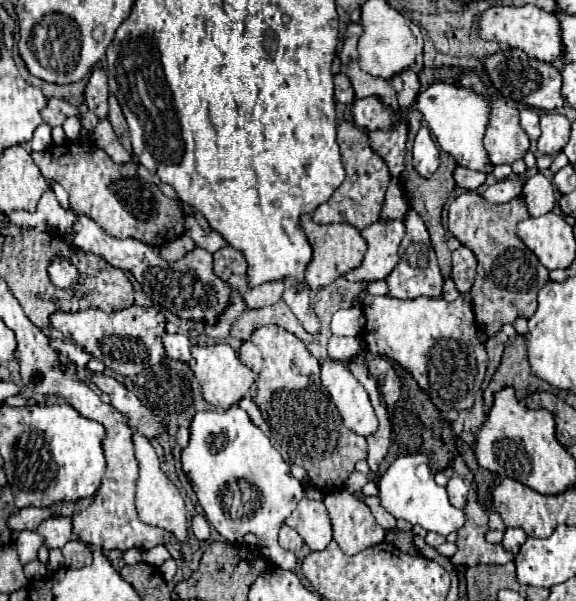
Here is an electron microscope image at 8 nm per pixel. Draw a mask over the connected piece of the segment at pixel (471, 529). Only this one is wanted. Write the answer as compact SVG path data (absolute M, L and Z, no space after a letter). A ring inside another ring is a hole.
M467 502L463 512L467 522L457 530L457 552L451 556L453 566L505 564L513 560L513 554L505 552L501 544L489 544L485 540L485 534L489 532L487 512L477 502Z

